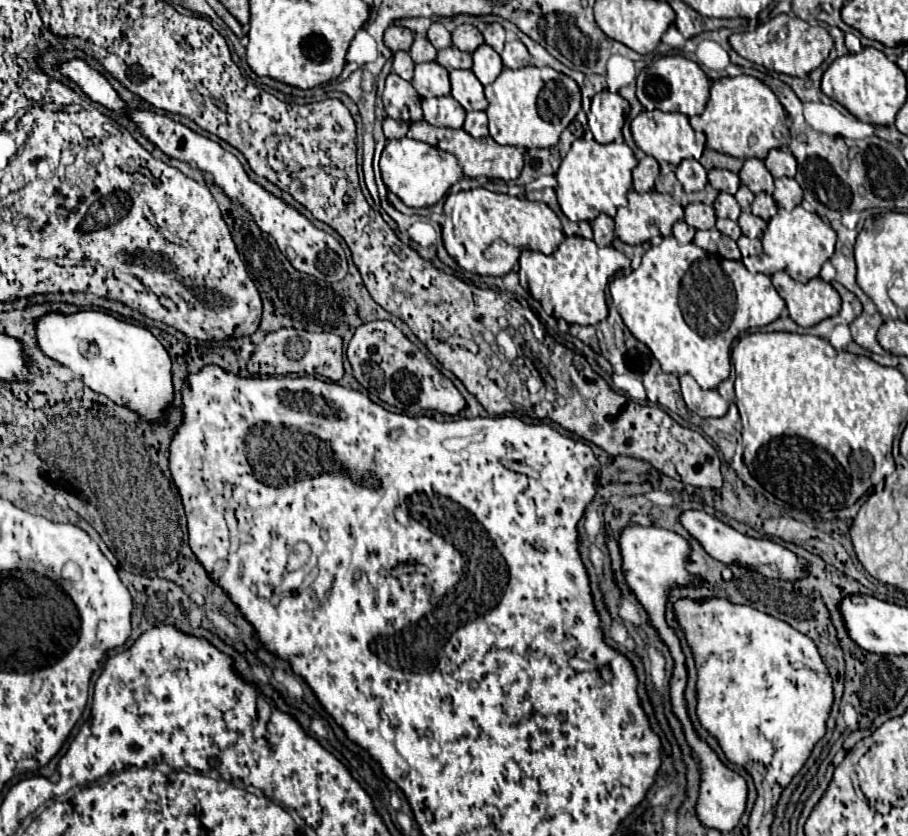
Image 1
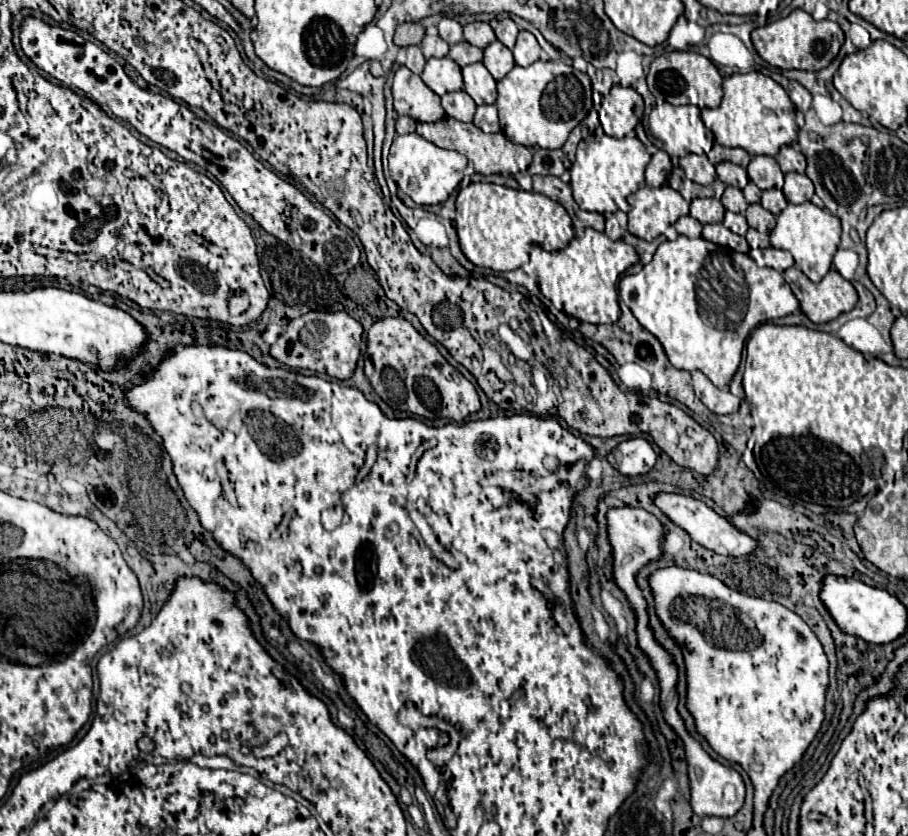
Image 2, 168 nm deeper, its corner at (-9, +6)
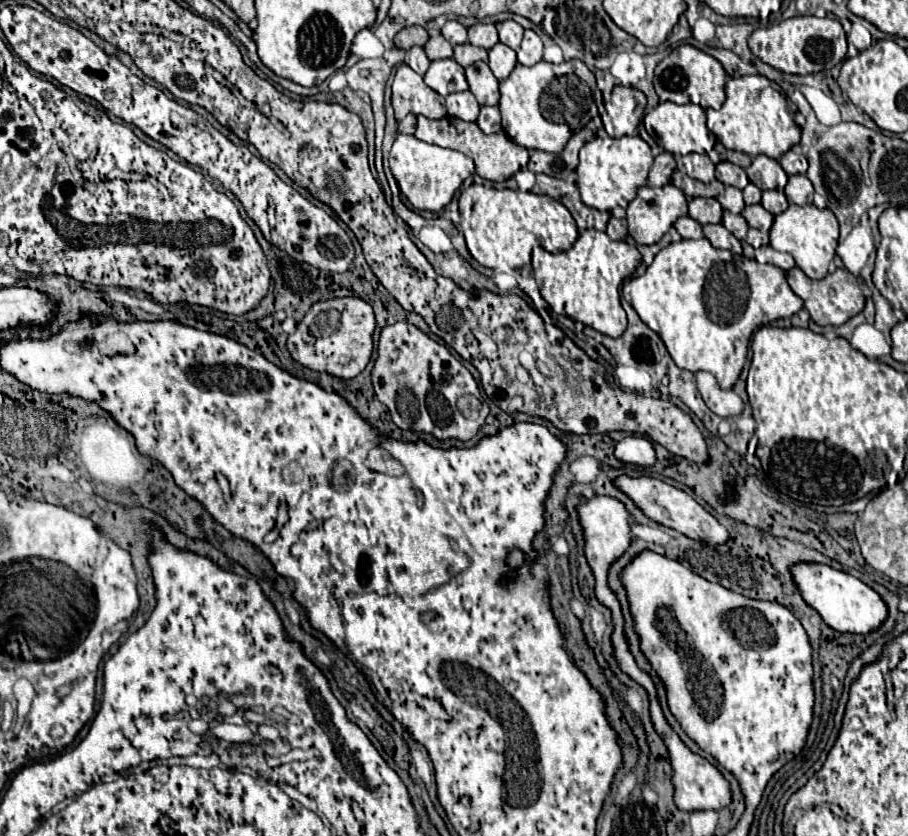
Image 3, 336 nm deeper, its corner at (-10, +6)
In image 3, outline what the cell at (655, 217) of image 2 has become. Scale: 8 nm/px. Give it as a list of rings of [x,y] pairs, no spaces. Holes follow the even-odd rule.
[[[666,184],[660,188],[652,188],[652,186],[642,186],[638,190],[638,196],[628,204],[626,208],[626,220],[628,220],[628,232],[630,236],[638,242],[638,244],[656,244],[670,228],[672,224],[680,218],[688,214],[688,206],[686,206],[686,196],[682,194],[682,190],[678,190],[674,184]]]

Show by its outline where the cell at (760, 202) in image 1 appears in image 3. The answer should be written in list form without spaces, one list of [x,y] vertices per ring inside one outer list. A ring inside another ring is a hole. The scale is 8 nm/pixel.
[[[764,190],[760,204],[774,216],[788,208],[788,200],[786,200],[784,192],[780,192],[780,190]]]

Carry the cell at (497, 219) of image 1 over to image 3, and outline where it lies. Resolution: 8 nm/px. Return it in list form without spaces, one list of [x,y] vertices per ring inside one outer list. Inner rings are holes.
[[[472,184],[460,194],[460,232],[466,238],[470,254],[486,268],[506,270],[530,264],[534,242],[544,250],[558,254],[578,238],[576,222],[568,208],[550,196],[520,190],[496,190]]]

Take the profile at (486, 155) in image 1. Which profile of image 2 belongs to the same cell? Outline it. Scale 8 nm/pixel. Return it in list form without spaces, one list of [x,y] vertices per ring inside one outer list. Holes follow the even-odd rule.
[[[449,116],[441,118],[433,124],[417,124],[417,134],[421,134],[423,138],[427,138],[429,142],[433,142],[441,148],[465,154],[473,162],[475,172],[479,172],[479,174],[503,174],[503,172],[517,174],[517,172],[525,172],[527,166],[531,164],[531,156],[533,156],[529,148],[507,140],[507,136],[503,136],[503,132],[485,134],[485,132],[479,132],[479,128],[475,128],[475,124],[465,124],[465,122],[459,122],[459,120],[449,118]]]

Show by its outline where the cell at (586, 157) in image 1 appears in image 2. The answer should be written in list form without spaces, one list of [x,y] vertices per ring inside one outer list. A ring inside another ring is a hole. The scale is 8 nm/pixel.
[[[598,126],[589,138],[581,140],[577,146],[577,158],[571,166],[571,188],[573,198],[579,204],[581,210],[599,212],[599,214],[611,214],[615,210],[629,210],[627,196],[633,194],[641,180],[645,180],[643,172],[649,164],[649,154],[639,138],[617,138],[605,134],[601,126]]]

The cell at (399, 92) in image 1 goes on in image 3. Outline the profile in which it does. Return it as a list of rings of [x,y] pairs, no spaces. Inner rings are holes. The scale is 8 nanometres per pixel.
[[[406,64],[396,70],[392,82],[392,106],[396,120],[402,120],[408,114],[424,114],[432,120],[446,116],[444,98],[438,92],[432,92],[432,88],[424,84],[424,78]]]

